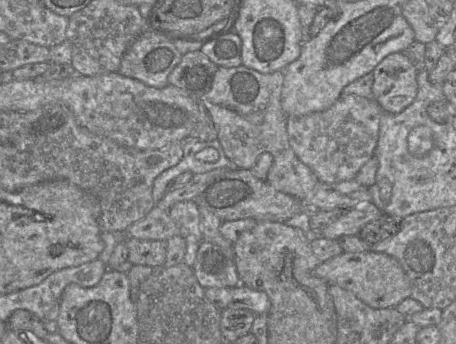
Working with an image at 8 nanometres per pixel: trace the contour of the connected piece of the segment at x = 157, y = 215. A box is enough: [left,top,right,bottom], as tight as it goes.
[126,206,181,241]

